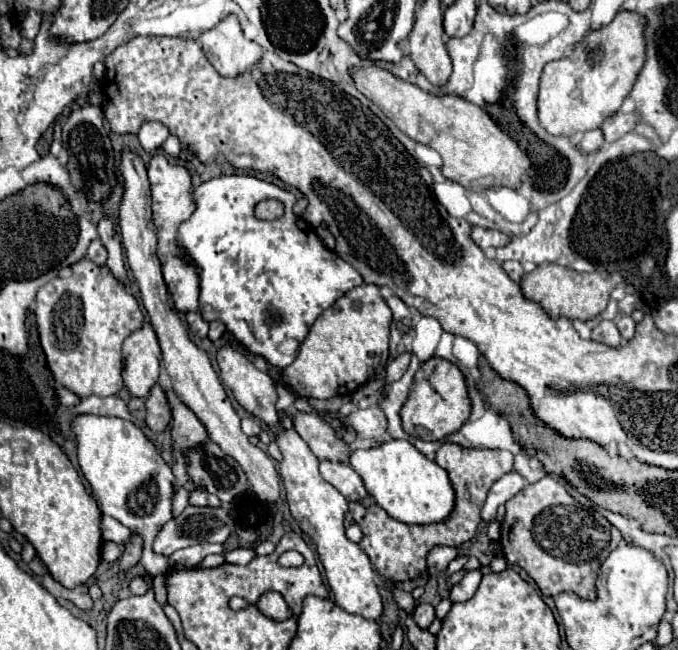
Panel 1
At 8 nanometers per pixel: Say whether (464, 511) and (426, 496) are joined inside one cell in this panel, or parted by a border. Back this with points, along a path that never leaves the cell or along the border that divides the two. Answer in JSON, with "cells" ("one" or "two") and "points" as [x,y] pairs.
{"cells":"two","points":[[376,503],[391,518],[403,522],[403,524],[427,525],[446,522],[455,507],[455,489],[447,471],[441,468],[434,460]]}

